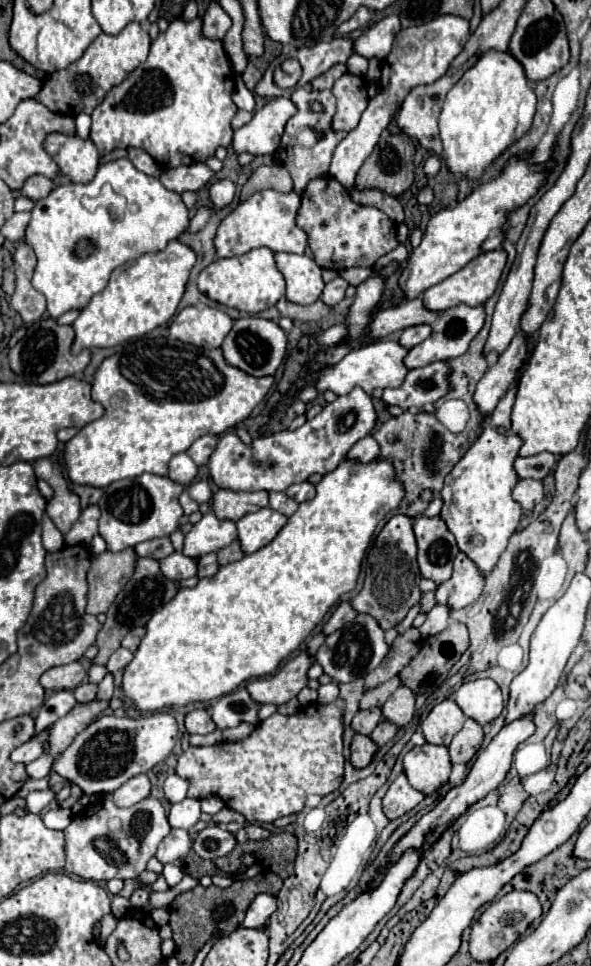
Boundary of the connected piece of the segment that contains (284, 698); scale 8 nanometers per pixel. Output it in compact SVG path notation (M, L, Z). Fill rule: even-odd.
M306 649L300 651L294 659L284 663L278 673L262 679L252 679L246 689L250 691L252 699L258 699L258 703L274 703L282 705L294 699L302 687L308 683L308 669L316 663L314 655L308 655Z

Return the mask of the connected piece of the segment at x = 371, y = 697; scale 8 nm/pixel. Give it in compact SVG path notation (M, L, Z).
M392 677L390 681L368 689L360 701L360 709L370 709L370 707L382 707L386 703L386 699L400 687L400 677Z

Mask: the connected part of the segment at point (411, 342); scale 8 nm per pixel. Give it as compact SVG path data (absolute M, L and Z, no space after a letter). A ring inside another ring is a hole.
M414 325L414 327L408 327L402 331L402 337L400 337L400 343L408 349L412 349L414 345L422 343L428 335L432 333L432 327L430 325Z

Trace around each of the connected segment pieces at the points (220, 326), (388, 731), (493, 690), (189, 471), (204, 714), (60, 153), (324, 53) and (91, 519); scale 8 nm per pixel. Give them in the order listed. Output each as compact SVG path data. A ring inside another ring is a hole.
M184 307L170 325L170 337L204 349L216 349L232 329L232 319L214 307Z
M380 721L378 723L378 727L370 733L370 737L382 747L382 745L386 745L390 739L394 739L394 735L398 733L398 727L394 725L394 723L390 723L390 721Z
M474 679L462 683L462 687L454 693L454 701L466 717L480 725L494 721L504 709L500 687L492 679Z
M178 453L170 459L170 473L168 473L170 479L190 485L196 475L198 475L198 467L194 465L194 461L186 453Z
M194 709L186 715L186 729L188 729L188 733L208 735L216 729L216 723L212 721L212 717L206 709Z
M50 133L44 141L46 153L56 161L60 173L74 183L90 183L100 165L100 153L90 139Z
M338 37L326 43L318 43L314 47L294 49L290 57L298 59L302 65L302 77L298 81L298 87L304 87L336 63L346 63L350 55L354 55L354 41L348 37Z
M98 505L86 507L78 517L78 521L72 525L72 529L64 535L64 543L88 545L92 537L98 533L98 519L100 519L100 507Z

